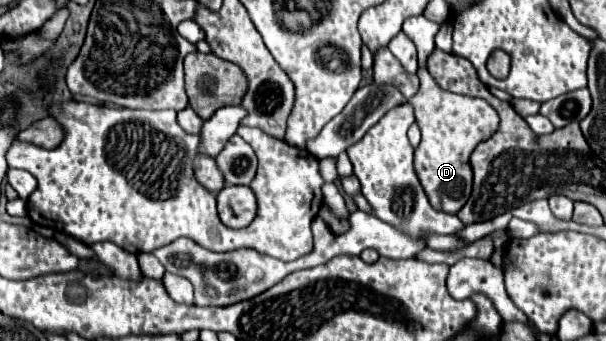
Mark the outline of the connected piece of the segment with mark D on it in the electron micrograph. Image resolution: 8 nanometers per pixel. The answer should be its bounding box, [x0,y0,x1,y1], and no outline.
[409,67,497,213]

